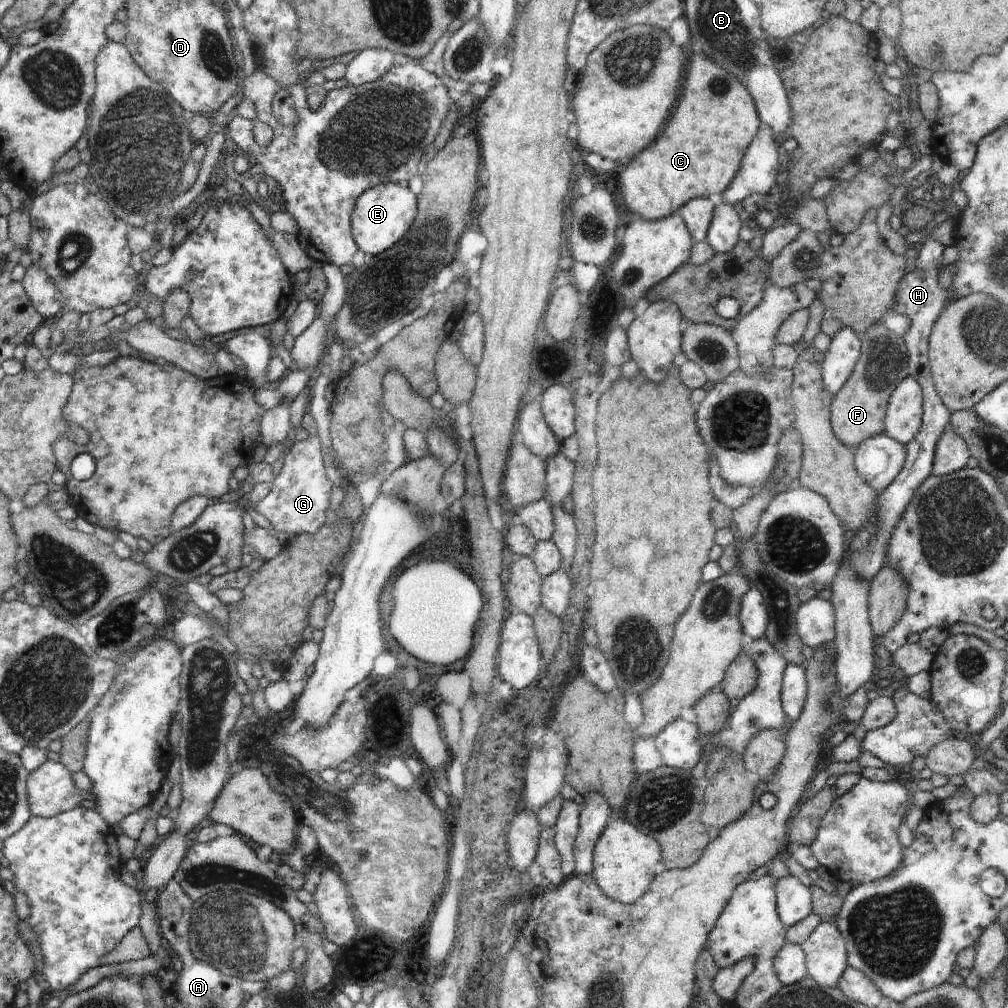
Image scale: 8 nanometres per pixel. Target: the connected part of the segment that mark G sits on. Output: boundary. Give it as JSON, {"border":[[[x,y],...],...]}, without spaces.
{"border":[[[313,432],[308,438],[296,441],[278,465],[270,493],[257,506],[260,514],[272,524],[275,535],[280,531],[313,535],[326,524],[333,484],[326,477],[322,458],[319,437]]]}

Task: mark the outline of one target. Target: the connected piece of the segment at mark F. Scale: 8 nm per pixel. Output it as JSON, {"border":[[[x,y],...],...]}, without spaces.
{"border":[[[871,324],[858,335],[861,349],[858,362],[831,400],[831,427],[839,438],[850,448],[856,447],[865,438],[884,430],[884,417],[889,398],[897,384],[909,376],[906,343],[903,337],[893,333],[884,324]]]}

